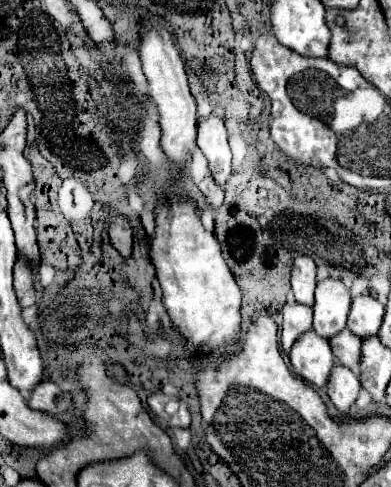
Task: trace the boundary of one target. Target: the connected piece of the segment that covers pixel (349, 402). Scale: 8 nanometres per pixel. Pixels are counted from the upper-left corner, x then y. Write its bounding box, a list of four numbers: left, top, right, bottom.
[328,365,360,413]

